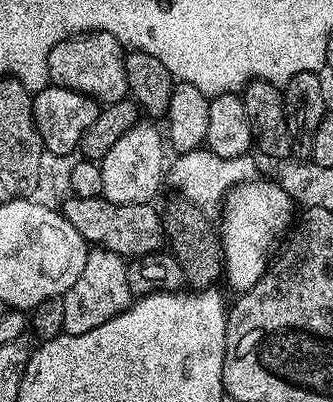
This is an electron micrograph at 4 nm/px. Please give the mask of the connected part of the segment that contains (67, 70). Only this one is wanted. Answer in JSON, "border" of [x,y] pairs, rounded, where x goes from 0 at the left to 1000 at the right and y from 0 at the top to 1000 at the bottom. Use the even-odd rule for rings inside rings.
{"border":[[[273,80],[177,104],[141,134],[147,197],[174,219],[210,219],[261,234],[306,261],[342,259],[387,239],[381,214],[378,122],[333,85]]]}

